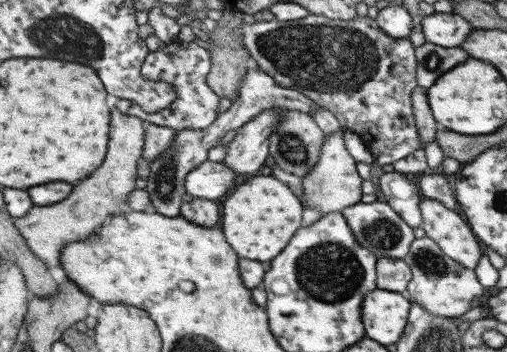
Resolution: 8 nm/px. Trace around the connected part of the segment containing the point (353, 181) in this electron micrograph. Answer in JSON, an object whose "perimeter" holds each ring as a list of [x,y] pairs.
{"perimeter":[[[346,131],[337,132],[326,136],[324,146],[322,147],[321,157],[312,170],[305,175],[303,180],[303,203],[305,207],[314,209],[315,211],[321,211],[326,216],[329,213],[341,212],[348,207],[357,205],[361,201],[361,197],[364,197],[361,187],[363,187],[363,177],[359,175],[357,171],[357,160],[353,157],[353,154],[349,151],[346,144]]]}

